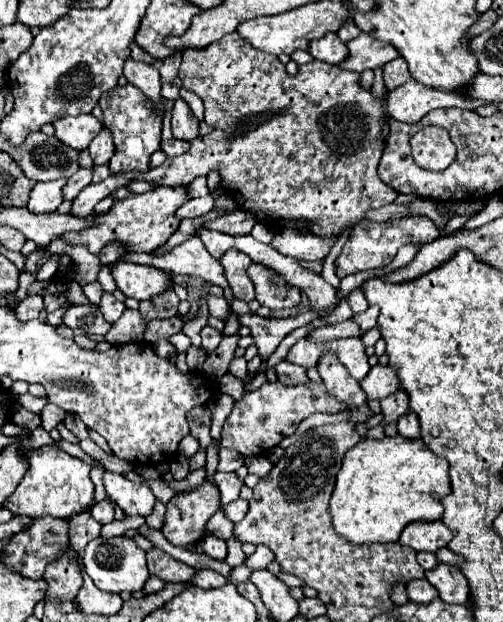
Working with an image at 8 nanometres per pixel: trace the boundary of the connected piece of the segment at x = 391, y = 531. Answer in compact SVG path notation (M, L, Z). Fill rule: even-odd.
M401 434L383 436L381 440L365 438L347 450L337 474L329 502L333 528L353 544L395 542L409 522L433 522L441 518L441 498L449 492L447 460L433 454L421 438L409 440Z

